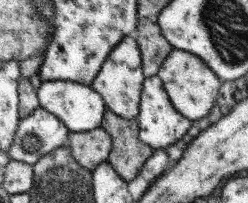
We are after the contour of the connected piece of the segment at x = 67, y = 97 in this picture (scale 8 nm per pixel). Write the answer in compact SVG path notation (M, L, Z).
M41 81L36 95L40 107L58 116L71 132L100 128L108 111L102 96L89 84Z

